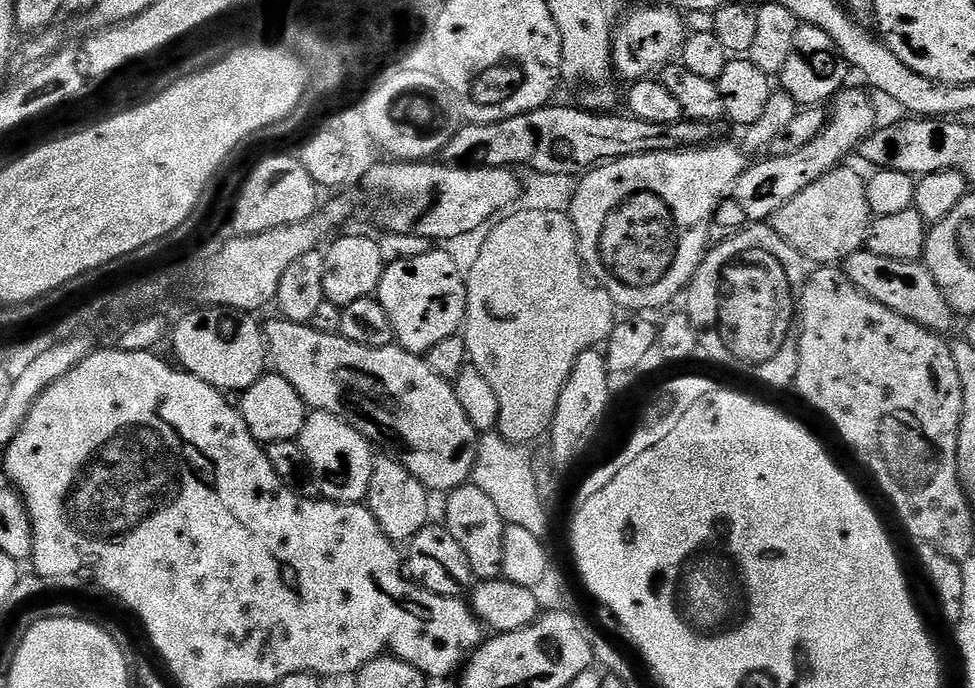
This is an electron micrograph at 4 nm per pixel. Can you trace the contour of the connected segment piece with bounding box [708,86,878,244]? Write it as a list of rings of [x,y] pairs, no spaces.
[[[848,86],[837,92],[830,104],[830,119],[818,138],[806,142],[802,150],[794,150],[794,154],[764,158],[761,164],[749,163],[747,170],[733,184],[730,195],[716,208],[708,227],[709,239],[719,244],[736,236],[742,226],[771,221],[772,215],[782,210],[782,206],[786,206],[794,194],[802,194],[810,182],[818,182],[822,174],[830,174],[830,170],[841,167],[847,161],[844,159],[851,152],[853,155],[862,141],[877,127],[876,108],[862,89]]]

